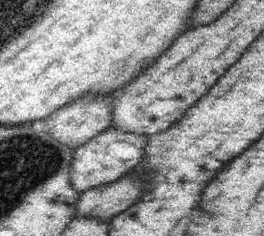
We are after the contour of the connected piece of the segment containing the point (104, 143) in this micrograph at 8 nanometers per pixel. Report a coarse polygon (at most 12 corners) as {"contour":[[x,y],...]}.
{"contour":[[110,126],[73,150],[81,193],[142,162],[147,134]]}

